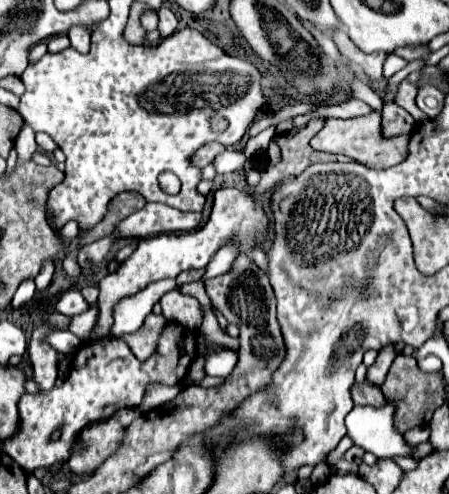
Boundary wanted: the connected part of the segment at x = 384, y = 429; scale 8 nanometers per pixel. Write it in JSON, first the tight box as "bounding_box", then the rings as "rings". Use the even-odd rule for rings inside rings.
{"bounding_box":[345,398,417,458],"rings":[[[385,398],[385,404],[379,408],[371,406],[355,406],[347,416],[345,416],[345,426],[347,426],[347,436],[353,440],[355,446],[373,452],[377,458],[395,458],[395,456],[411,456],[417,446],[407,444],[403,432],[397,430],[395,426],[395,400]]]}

